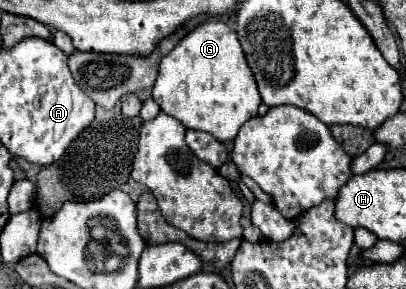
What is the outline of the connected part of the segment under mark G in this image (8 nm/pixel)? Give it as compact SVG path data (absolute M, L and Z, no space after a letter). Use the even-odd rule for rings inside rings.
M223 20L201 22L161 60L159 76L153 86L153 100L165 114L179 120L185 128L209 132L219 138L219 142L235 138L239 128L249 118L257 116L261 104L237 32Z

